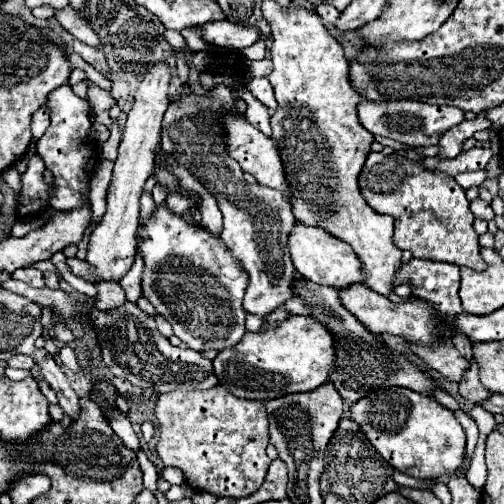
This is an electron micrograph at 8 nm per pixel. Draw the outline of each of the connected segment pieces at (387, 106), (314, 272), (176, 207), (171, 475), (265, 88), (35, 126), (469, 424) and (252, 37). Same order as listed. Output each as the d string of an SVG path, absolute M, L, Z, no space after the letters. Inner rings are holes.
M362 100L358 106L358 120L368 132L376 136L386 136L404 142L408 146L432 146L438 144L440 136L446 130L464 120L464 112L454 106L430 106L416 100L392 100L392 102Z
M296 222L290 232L288 246L290 246L290 254L292 254L292 262L294 262L296 270L306 280L310 280L314 284L336 288L336 290L344 290L354 284L364 284L364 272L360 268L358 256L352 252L352 248L348 248L348 244L330 236L322 228L310 228L310 226Z
M168 194L168 198L166 198L168 208L170 208L172 212L176 212L176 214L184 214L188 208L192 208L192 206L194 206L192 202L194 202L194 200L188 198L188 196L184 196L184 194Z
M164 467L162 477L171 485L182 485L184 482L183 472L176 467Z
M252 78L247 87L257 100L269 109L276 110L278 103L274 97L274 90L267 78Z
M42 106L42 108L38 108L38 110L34 112L34 116L32 116L32 134L34 134L36 140L42 138L42 134L44 134L46 128L48 128L48 124L50 124L48 108Z
M460 410L455 413L456 418L460 420L460 424L466 430L466 438L468 438L468 444L466 444L466 460L468 460L474 454L474 446L476 446L476 440L478 440L478 426L476 426L476 422L468 414L464 414Z
M228 20L204 24L200 30L202 30L204 40L208 44L218 46L218 48L232 48L232 50L246 48L260 38L260 32L256 32L256 28L238 26L238 24L232 24Z

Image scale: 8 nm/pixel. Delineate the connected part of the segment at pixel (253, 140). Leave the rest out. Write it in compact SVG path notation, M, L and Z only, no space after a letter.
M232 116L232 120L224 122L224 138L228 144L228 156L234 156L234 160L242 166L242 170L252 174L258 184L268 186L268 188L276 188L286 196L290 194L290 186L284 178L284 168L282 168L276 144L270 136L262 134L258 128L248 124L244 116Z

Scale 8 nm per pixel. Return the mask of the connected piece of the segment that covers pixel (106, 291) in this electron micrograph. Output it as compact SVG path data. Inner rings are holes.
M116 282L96 284L96 288L98 288L96 308L100 308L100 310L114 310L114 308L118 308L118 306L122 306L126 302L122 286L116 284Z

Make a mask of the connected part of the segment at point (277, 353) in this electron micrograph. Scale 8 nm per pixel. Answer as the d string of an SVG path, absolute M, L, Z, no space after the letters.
M290 316L278 326L264 324L260 332L246 332L236 348L222 350L214 360L214 372L224 388L238 398L272 400L294 392L310 392L326 384L332 374L334 344L324 324L310 316Z

